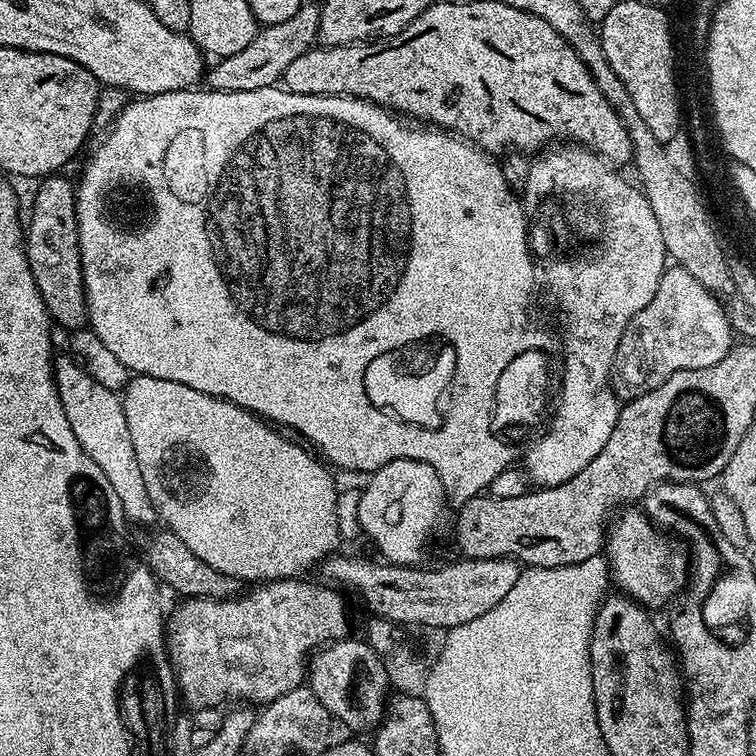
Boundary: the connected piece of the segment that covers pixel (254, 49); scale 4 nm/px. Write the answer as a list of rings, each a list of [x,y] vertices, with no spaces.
[[[301,3],[294,18],[261,27],[254,42],[238,50],[238,54],[217,59],[216,64],[207,69],[206,84],[213,92],[253,92],[259,88],[271,88],[279,85],[284,79],[286,70],[294,58],[306,54],[309,48],[317,43],[317,26],[320,21],[317,5]]]

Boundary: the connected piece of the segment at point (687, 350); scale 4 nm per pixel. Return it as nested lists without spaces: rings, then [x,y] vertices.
[[[669,267],[654,290],[654,298],[628,324],[622,334],[622,342],[616,355],[618,372],[625,381],[636,374],[636,366],[642,364],[642,354],[648,344],[660,342],[660,377],[673,376],[682,370],[698,370],[722,362],[734,346],[734,324],[728,320],[728,312],[720,305],[721,297],[711,292],[698,278],[694,278],[684,268]]]

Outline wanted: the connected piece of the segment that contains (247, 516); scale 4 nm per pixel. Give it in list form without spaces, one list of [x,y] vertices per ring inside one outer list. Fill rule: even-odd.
[[[136,374],[122,391],[126,426],[130,428],[130,442],[134,448],[134,458],[138,460],[138,470],[142,472],[142,482],[146,484],[146,494],[156,508],[156,515],[161,521],[165,520],[167,531],[173,532],[206,566],[214,566],[222,574],[232,577],[237,582],[267,582],[281,578],[296,578],[301,575],[303,568],[319,565],[325,558],[337,551],[336,543],[341,543],[338,514],[336,513],[336,498],[338,486],[332,481],[333,473],[311,451],[303,452],[296,444],[291,444],[284,436],[279,436],[263,419],[257,418],[247,408],[231,404],[205,392],[194,390],[177,380],[163,380],[153,376]]]

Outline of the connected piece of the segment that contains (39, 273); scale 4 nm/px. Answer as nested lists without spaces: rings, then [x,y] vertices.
[[[36,192],[32,196],[32,217],[26,220],[26,251],[28,253],[28,265],[34,274],[34,282],[44,299],[44,305],[49,317],[56,320],[64,328],[84,328],[86,324],[86,301],[84,298],[84,272],[80,269],[80,246],[78,243],[78,212],[74,207],[74,196],[68,192]]]

